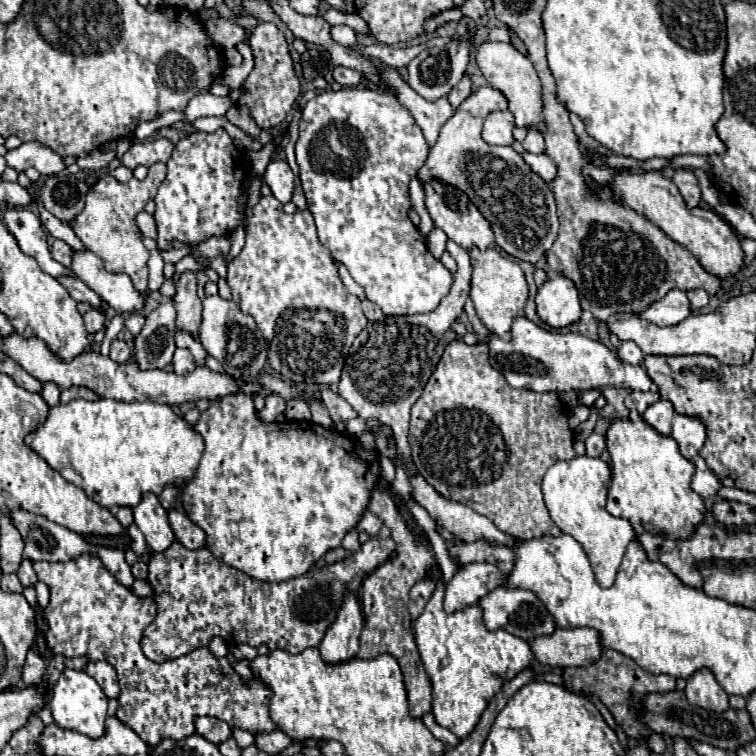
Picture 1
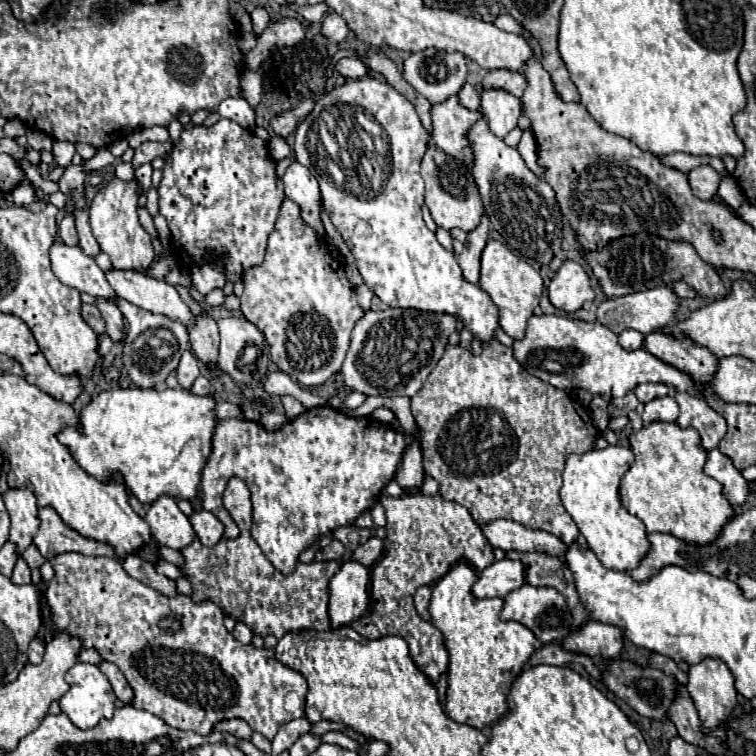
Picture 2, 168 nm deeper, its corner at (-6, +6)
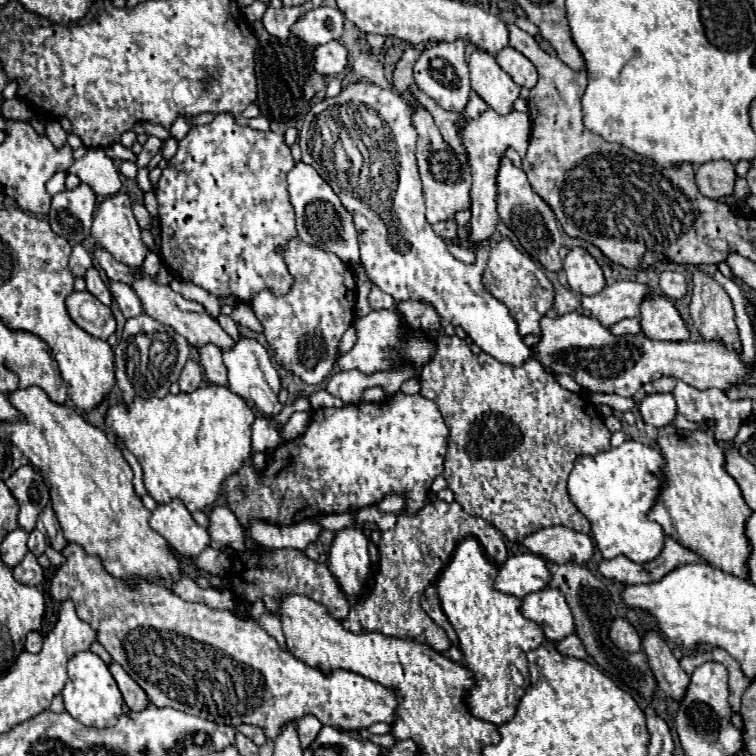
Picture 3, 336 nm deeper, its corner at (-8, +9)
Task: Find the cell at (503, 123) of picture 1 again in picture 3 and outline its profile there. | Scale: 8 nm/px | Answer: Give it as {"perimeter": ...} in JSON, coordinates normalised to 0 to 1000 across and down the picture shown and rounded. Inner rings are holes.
{"perimeter":[[[630,63],[619,77],[619,87],[624,119],[659,151],[672,151],[688,124],[688,114],[661,90],[656,74]]]}

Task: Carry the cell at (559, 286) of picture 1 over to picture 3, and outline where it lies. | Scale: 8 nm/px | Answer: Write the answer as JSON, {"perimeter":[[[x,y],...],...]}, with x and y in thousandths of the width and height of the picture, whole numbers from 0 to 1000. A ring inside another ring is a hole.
{"perimeter":[[[757,328],[746,341],[746,360],[751,365],[751,378],[767,389],[791,389],[802,373],[796,354],[786,339],[772,328]]]}

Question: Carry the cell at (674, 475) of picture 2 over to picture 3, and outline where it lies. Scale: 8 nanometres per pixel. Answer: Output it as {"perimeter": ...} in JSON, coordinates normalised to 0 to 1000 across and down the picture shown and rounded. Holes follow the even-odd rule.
{"perimeter":[[[886,561],[870,569],[870,593],[881,606],[881,616],[876,619],[881,640],[865,672],[857,677],[857,685],[870,690],[886,712],[921,730],[939,749],[989,767],[989,738],[995,725],[987,712],[987,688],[995,675],[987,669],[974,635],[958,619],[958,595],[937,571],[899,571]]]}

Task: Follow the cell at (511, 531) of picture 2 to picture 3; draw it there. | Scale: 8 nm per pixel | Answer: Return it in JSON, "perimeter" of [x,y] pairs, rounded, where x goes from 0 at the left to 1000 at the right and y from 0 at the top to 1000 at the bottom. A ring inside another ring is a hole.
{"perimeter":[[[728,696],[712,701],[693,714],[693,722],[733,746],[775,746],[786,733],[786,717],[780,706],[770,706],[749,696]]]}

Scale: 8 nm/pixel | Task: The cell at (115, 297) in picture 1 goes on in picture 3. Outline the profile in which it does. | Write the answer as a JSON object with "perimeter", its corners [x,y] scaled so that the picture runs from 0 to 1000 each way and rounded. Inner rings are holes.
{"perimeter":[[[188,365],[185,370],[180,370],[180,373],[175,376],[175,381],[177,381],[180,389],[185,392],[193,415],[201,418],[204,423],[209,423],[212,429],[230,434],[238,444],[243,444],[243,447],[249,450],[251,458],[267,460],[267,458],[272,458],[272,455],[283,455],[283,458],[288,458],[291,463],[302,463],[302,458],[307,458],[310,450],[291,434],[291,429],[288,429],[265,402],[251,399],[251,397],[243,397],[243,394],[241,394],[235,386],[230,386],[225,378],[206,376],[198,365]]]}

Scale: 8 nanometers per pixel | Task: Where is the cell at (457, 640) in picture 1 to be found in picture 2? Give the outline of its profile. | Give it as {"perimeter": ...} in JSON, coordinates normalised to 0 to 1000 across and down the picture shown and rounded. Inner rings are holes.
{"perimeter":[[[614,745],[598,750],[577,774],[569,792],[569,821],[585,837],[587,853],[593,861],[593,914],[590,914],[590,946],[603,956],[622,959],[627,964],[640,964],[659,954],[669,943],[669,922],[675,917],[677,903],[690,888],[690,880],[701,872],[701,866],[717,856],[717,851],[706,843],[706,837],[683,821],[661,821],[664,792],[630,792],[622,779],[630,769],[630,755]]]}

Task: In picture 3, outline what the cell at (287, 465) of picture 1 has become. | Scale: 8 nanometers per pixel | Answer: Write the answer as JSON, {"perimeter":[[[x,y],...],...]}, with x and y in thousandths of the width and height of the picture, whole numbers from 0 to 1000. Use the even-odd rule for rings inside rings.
{"perimeter":[[[524,519],[505,532],[474,532],[452,540],[426,540],[410,553],[407,569],[373,590],[368,590],[347,627],[336,624],[333,611],[325,611],[317,624],[296,638],[302,672],[315,683],[317,693],[328,698],[333,685],[352,688],[357,693],[384,693],[397,685],[413,685],[426,680],[452,680],[481,669],[495,669],[513,653],[529,653],[534,659],[534,675],[529,680],[550,680],[561,669],[569,640],[587,624],[587,606],[593,598],[593,566],[577,537],[577,532],[558,521]]]}

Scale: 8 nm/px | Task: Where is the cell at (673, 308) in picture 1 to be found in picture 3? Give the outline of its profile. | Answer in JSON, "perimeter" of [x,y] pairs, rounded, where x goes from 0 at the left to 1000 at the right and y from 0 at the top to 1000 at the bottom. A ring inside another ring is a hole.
{"perimeter":[[[820,370],[820,373],[812,373],[810,378],[802,378],[796,386],[786,392],[770,392],[767,402],[786,421],[791,421],[796,431],[807,434],[810,429],[825,421],[841,421],[844,405],[854,389],[857,389],[857,381],[852,376]]]}

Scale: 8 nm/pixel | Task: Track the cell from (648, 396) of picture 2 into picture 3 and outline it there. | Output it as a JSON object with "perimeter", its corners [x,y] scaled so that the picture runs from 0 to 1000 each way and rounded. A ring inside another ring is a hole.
{"perimeter":[[[873,500],[873,503],[865,503],[860,508],[854,508],[854,519],[857,521],[865,521],[865,519],[889,519],[894,511],[894,503],[892,500]]]}

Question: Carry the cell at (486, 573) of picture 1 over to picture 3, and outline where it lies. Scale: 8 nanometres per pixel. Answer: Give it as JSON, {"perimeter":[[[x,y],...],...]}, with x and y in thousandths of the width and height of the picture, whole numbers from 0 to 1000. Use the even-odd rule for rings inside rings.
{"perimeter":[[[693,730],[675,735],[667,749],[661,749],[661,759],[653,767],[653,778],[677,786],[683,791],[693,791],[704,783],[725,778],[730,757],[720,738]]]}

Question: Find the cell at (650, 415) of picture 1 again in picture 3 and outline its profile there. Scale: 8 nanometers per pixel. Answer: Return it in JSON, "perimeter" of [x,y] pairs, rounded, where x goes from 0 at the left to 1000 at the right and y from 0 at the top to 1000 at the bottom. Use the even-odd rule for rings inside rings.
{"perimeter":[[[857,521],[847,532],[847,548],[865,566],[884,563],[894,550],[894,529],[889,521]]]}

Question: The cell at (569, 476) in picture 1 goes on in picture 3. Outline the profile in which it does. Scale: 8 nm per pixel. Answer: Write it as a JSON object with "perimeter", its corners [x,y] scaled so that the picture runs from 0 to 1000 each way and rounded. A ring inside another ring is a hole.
{"perimeter":[[[828,582],[817,593],[810,593],[804,598],[794,598],[794,601],[788,601],[788,606],[767,603],[759,611],[759,622],[751,632],[751,651],[754,651],[757,664],[765,669],[765,675],[780,688],[783,712],[786,712],[786,717],[799,738],[807,741],[807,738],[815,738],[823,733],[823,735],[833,738],[836,743],[852,746],[852,743],[865,741],[873,733],[873,728],[878,725],[876,696],[857,685],[857,677],[862,675],[862,669],[870,661],[873,648],[878,643],[876,619],[878,619],[878,603],[873,601],[873,595],[852,590],[852,587],[839,585],[839,582]]]}

